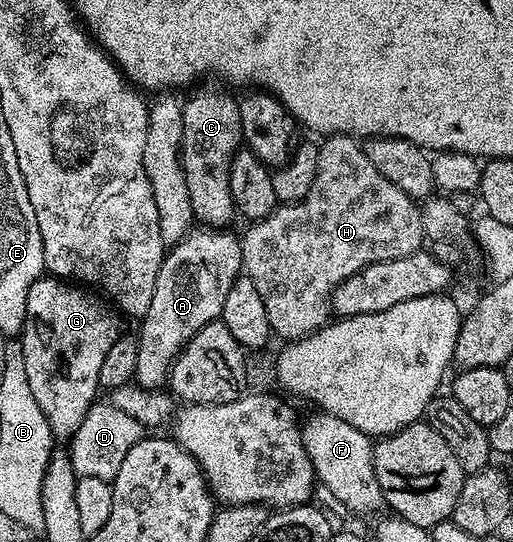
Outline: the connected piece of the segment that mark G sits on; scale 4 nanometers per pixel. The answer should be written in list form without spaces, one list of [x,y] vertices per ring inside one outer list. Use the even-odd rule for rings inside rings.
[[[60,278],[36,280],[27,294],[25,325],[19,337],[23,346],[23,363],[27,365],[27,382],[31,386],[31,394],[35,394],[35,402],[39,402],[39,410],[43,410],[43,418],[47,418],[47,426],[51,426],[51,434],[57,442],[65,442],[73,437],[88,411],[95,405],[103,358],[123,334],[123,328],[117,321],[118,313],[104,299],[101,301],[96,298],[101,299],[92,291]]]

